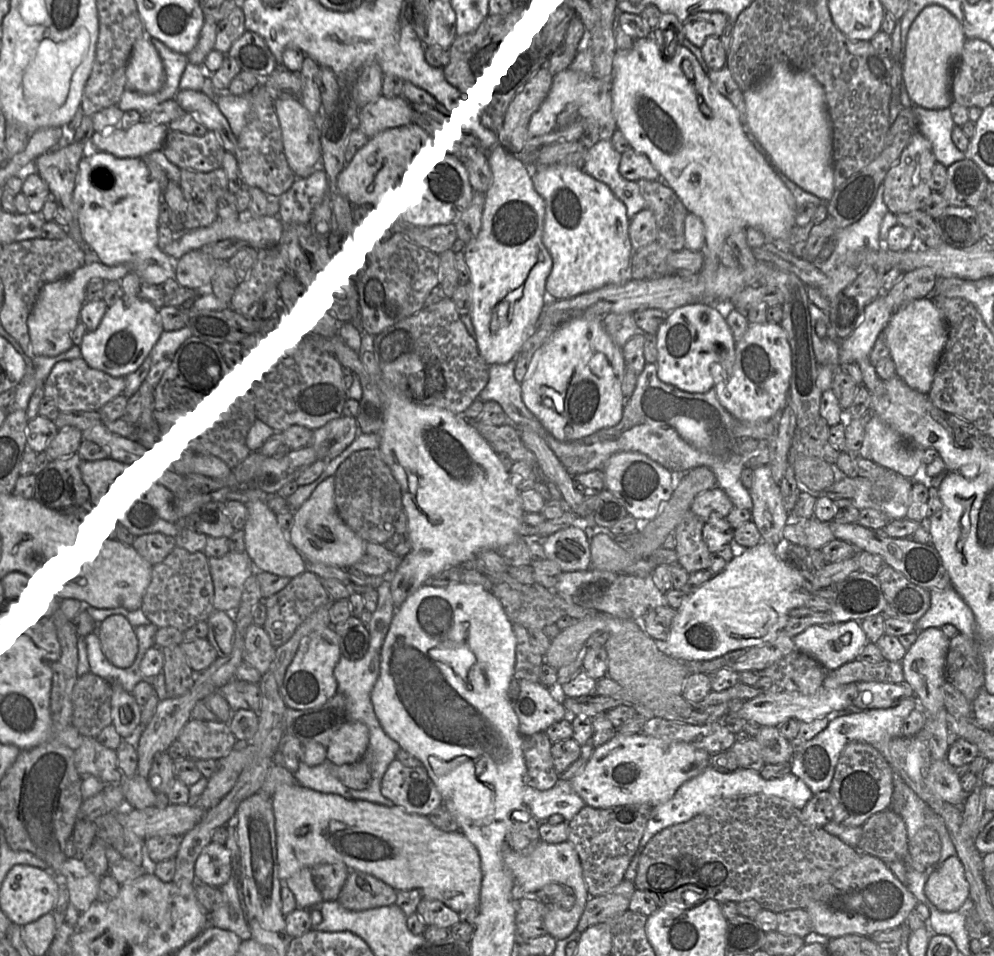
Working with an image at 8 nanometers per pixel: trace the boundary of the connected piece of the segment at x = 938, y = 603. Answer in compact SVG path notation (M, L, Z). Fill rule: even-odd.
M954 589L930 591L930 607L916 622L917 633L927 628L941 628L946 624L955 626L960 634L976 637L977 628L974 614L964 599Z

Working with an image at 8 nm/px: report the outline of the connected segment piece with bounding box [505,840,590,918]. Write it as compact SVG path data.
M540 840L529 855L520 855L512 851L506 844L505 863L514 877L514 900L535 895L546 885L559 884L568 894L574 894L575 902L569 911L574 918L581 917L590 896L586 889L579 856L571 842L550 844Z

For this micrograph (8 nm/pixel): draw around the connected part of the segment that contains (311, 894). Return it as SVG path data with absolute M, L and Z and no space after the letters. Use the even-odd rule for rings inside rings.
M310 867L301 868L282 883L286 884L293 893L298 908L319 909L323 897L313 881Z

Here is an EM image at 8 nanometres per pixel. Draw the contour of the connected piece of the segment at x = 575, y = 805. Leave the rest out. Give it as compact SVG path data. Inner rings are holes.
M559 779L551 789L545 791L526 785L523 797L524 804L539 822L546 822L554 814L563 816L565 822L569 822L586 805L571 782L563 779Z

